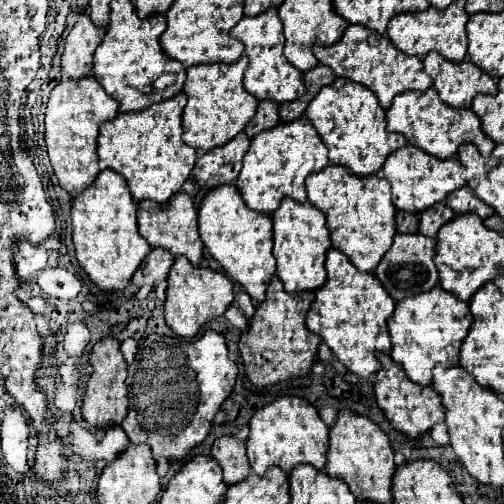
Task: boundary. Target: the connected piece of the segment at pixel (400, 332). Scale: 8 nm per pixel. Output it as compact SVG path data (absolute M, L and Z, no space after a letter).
M435 287L435 291L429 293L413 295L409 299L401 299L401 303L397 303L395 307L393 317L387 321L393 343L391 357L401 363L413 383L419 383L423 387L431 385L431 371L435 365L459 365L459 349L469 333L471 323L473 315L469 313L469 305L441 287Z

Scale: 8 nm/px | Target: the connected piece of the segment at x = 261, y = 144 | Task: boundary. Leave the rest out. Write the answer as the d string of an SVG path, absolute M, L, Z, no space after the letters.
M303 115L291 123L279 123L273 129L261 131L251 139L251 147L243 157L243 169L235 185L251 211L273 215L285 197L291 197L297 203L305 203L307 175L325 169L327 163L327 147L321 143L321 137L317 131L313 131L313 125Z

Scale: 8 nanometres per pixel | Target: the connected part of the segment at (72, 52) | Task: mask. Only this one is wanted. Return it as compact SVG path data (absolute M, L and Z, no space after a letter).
M79 15L73 31L67 37L61 69L69 79L83 79L93 69L93 53L101 43L105 29L95 27L89 15Z

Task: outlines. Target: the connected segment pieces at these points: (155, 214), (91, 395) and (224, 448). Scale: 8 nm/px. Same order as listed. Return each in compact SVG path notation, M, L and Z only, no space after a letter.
M177 193L173 199L169 199L165 205L153 203L153 201L141 201L137 209L137 221L139 221L139 233L147 239L151 247L161 247L173 257L183 255L193 265L201 265L203 259L203 241L197 231L197 209L189 195Z
M103 337L101 341L97 341L93 345L91 355L89 355L89 363L93 367L93 373L89 377L83 407L81 407L83 419L97 429L107 429L111 425L121 425L121 421L127 415L129 399L127 399L127 387L125 387L127 363L125 363L125 359L119 351L119 341L113 339L113 337Z
M237 437L217 439L211 449L211 455L221 465L223 479L227 485L235 485L235 483L243 481L251 471L247 453L245 453L245 443Z

